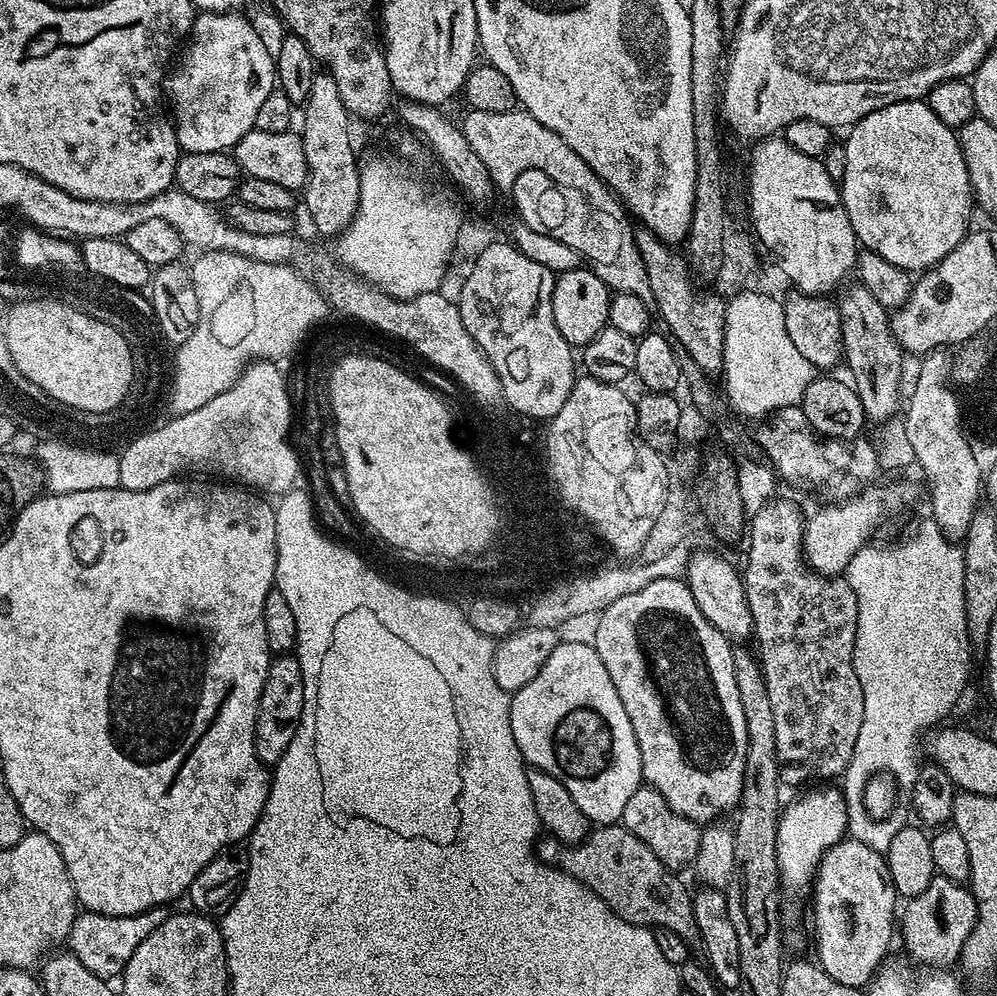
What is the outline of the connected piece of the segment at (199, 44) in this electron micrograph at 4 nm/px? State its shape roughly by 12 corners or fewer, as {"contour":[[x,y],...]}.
{"contour":[[200,12],[166,96],[185,153],[234,149],[277,87],[246,17]]}

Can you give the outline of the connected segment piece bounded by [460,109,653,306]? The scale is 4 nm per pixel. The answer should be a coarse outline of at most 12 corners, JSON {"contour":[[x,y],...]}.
{"contour":[[469,109],[461,132],[508,194],[546,172],[552,234],[611,291],[653,305],[619,197],[526,111]]}

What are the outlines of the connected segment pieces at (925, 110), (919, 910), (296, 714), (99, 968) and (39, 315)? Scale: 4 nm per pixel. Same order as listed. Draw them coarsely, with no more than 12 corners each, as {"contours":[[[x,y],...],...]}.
{"contours":[[[923,99],[847,129],[857,241],[927,270],[969,231],[960,141]],[[937,874],[903,905],[907,959],[955,965],[976,925],[976,899]],[[295,655],[269,663],[256,711],[256,753],[286,754],[304,709]],[[169,909],[133,916],[87,910],[67,951],[90,974],[119,977]],[[58,304],[11,306],[14,366],[82,411],[123,396],[128,349]]]}

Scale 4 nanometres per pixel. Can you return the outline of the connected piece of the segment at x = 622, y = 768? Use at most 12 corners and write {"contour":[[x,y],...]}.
{"contour":[[590,645],[512,696],[525,765],[593,825],[642,786],[626,706]]}

